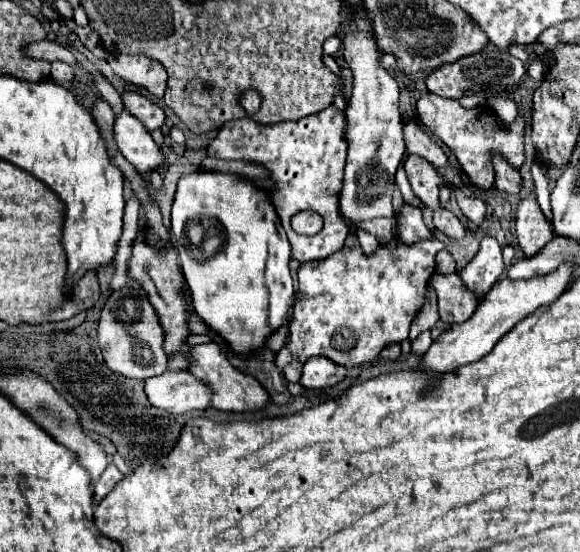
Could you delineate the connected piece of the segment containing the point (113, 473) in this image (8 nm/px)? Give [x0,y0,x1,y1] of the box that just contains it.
[95,463,123,505]

